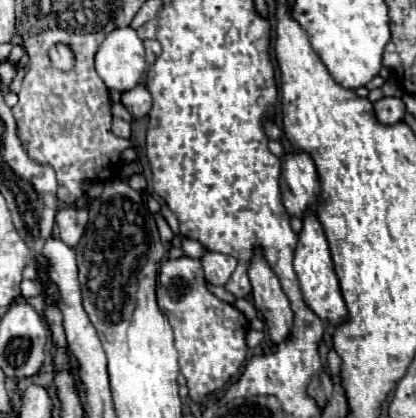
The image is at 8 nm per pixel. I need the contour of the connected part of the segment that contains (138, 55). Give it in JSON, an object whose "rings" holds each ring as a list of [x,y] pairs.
{"rings":[[[132,27],[114,29],[96,53],[96,73],[108,89],[126,91],[142,81],[146,71],[142,39]]]}

